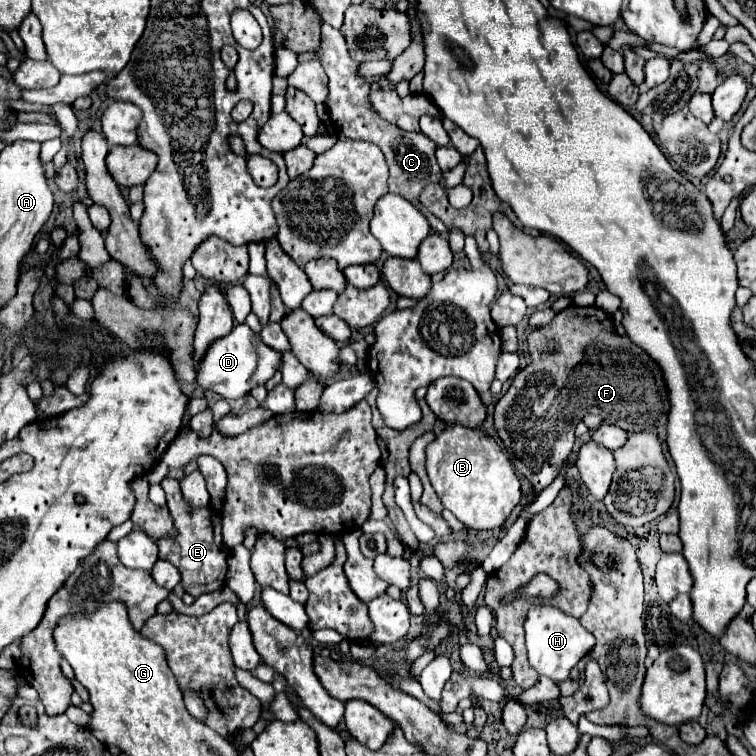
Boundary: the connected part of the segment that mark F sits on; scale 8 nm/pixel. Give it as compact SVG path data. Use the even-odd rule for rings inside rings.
M568 306L554 316L554 320L546 326L536 328L526 336L530 364L522 368L514 378L510 388L496 404L496 432L502 444L508 450L508 456L516 470L520 470L532 484L534 482L552 482L558 474L558 468L568 460L568 454L574 446L574 430L576 424L586 414L598 414L604 422L616 424L624 428L628 434L636 434L642 430L660 432L660 438L666 438L666 420L670 414L670 398L668 388L662 376L662 368L652 360L642 348L634 346L630 338L622 338L612 324L610 314L604 314L596 308L596 314L588 308ZM556 338L558 348L556 354L542 354L544 340Z

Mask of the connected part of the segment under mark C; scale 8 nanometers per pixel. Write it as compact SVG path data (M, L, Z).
M322 24L320 50L314 54L298 56L298 62L316 60L316 58L322 60L322 68L330 80L328 82L330 96L328 96L326 106L330 110L330 120L334 122L338 132L342 132L346 138L352 138L352 140L366 140L366 142L376 144L384 152L384 158L390 168L388 190L404 196L414 206L418 206L418 186L434 184L434 182L440 182L440 178L442 178L442 172L440 172L440 168L436 164L436 156L434 156L436 144L422 132L404 132L402 128L378 118L378 114L374 114L370 110L370 104L368 104L370 84L364 78L356 78L358 62L354 62L348 56L346 40L344 40L342 32L332 28L330 24Z

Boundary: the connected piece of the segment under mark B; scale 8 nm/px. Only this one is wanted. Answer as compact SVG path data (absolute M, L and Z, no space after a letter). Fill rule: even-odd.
M450 424L426 446L428 478L442 500L462 524L474 530L492 530L504 524L520 502L520 480L498 442L478 428Z

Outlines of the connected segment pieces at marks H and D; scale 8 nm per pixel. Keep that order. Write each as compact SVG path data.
M534 606L530 608L527 616L528 620L524 624L524 630L526 630L526 648L528 648L530 666L538 674L544 674L554 682L566 680L570 676L570 670L594 646L592 632L588 632L580 624L580 620L566 615L558 608Z
M246 324L234 326L234 330L222 340L214 340L202 356L202 362L196 364L196 384L202 390L210 390L220 394L226 400L240 398L248 394L254 386L264 384L280 366L280 354L268 348L260 336L256 336Z

